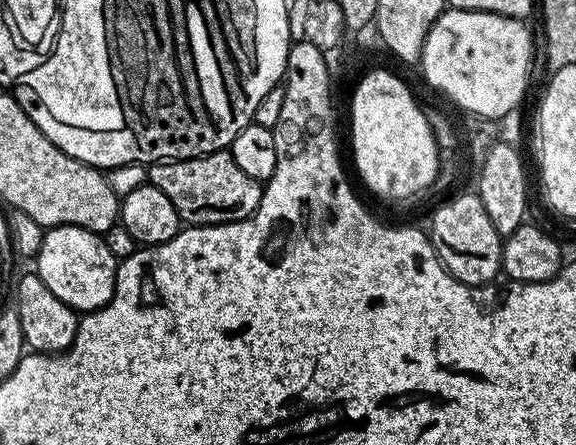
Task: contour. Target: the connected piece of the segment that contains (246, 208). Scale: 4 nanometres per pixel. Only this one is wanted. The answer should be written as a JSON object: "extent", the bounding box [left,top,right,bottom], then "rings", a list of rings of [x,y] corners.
{"extent":[147,150,264,226],"rings":[[[220,150],[188,160],[165,160],[147,168],[147,183],[157,186],[173,202],[180,221],[187,226],[204,224],[232,224],[248,220],[259,209],[264,185],[249,178],[237,162],[233,162],[230,151]]]}

